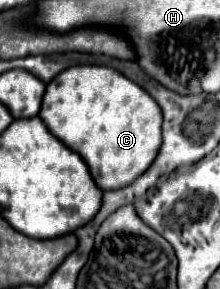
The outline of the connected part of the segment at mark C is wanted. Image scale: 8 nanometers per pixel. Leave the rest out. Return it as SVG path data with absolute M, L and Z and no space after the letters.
M79 64L59 72L47 84L39 116L45 126L53 134L57 134L57 138L61 138L85 160L93 180L101 190L119 190L123 186L129 186L137 176L147 172L147 168L153 164L155 156L161 150L161 108L153 98L149 98L149 94L145 94L145 90L141 90L139 84L109 66Z

